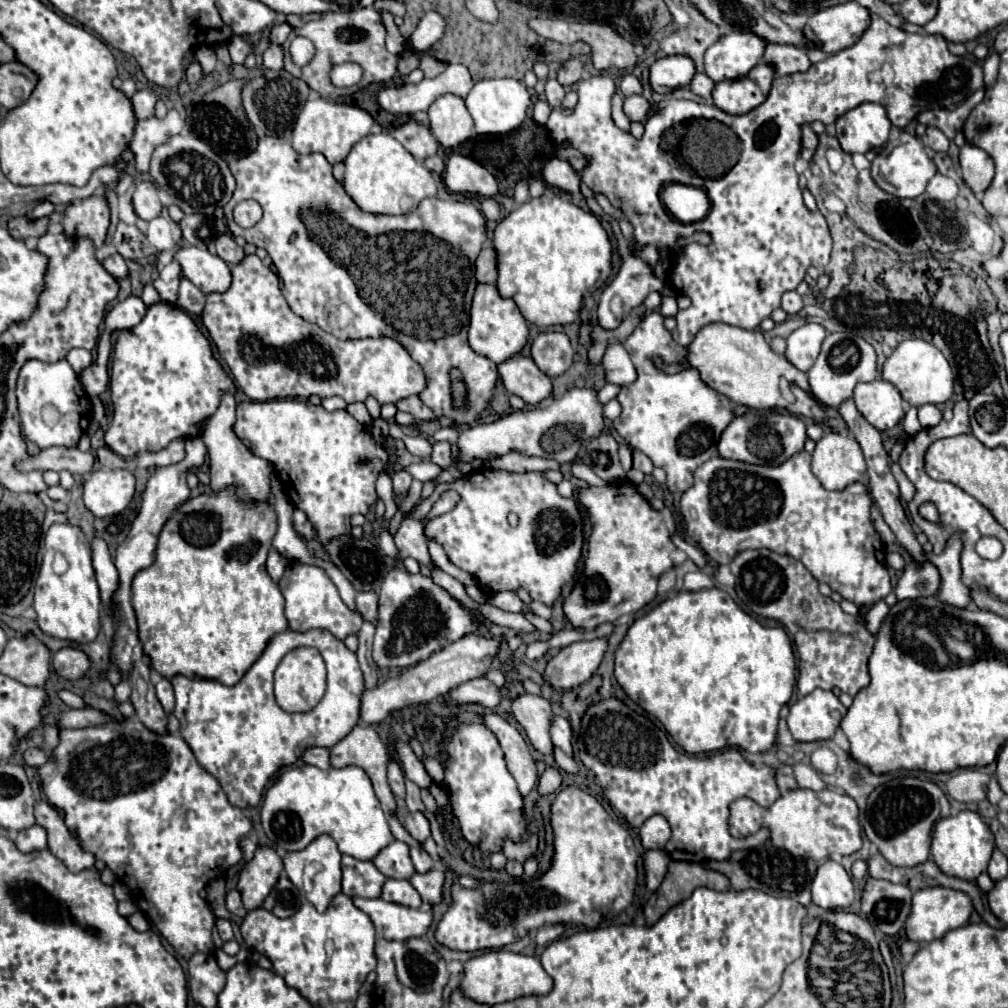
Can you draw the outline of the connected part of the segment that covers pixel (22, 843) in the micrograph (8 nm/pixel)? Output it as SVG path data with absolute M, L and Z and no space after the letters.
M34 824L32 828L26 828L26 830L18 832L18 838L14 840L14 844L20 852L44 850L46 848L46 832L44 832L44 828Z

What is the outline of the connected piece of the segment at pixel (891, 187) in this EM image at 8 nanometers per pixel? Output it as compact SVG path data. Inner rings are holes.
M904 134L904 142L894 148L894 142L888 142L884 146L884 152L878 154L872 160L872 178L874 182L884 188L888 194L894 194L898 198L916 198L926 190L926 184L936 174L936 164L932 162L930 154L924 150L918 138Z

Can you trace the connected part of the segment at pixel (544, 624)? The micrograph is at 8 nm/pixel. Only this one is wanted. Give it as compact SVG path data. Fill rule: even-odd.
M523 612L523 614L535 626L536 629L546 633L552 632L552 625L548 620L531 612Z

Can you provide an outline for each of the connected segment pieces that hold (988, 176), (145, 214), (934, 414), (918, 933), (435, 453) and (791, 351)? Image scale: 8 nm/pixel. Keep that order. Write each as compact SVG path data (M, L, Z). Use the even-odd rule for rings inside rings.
M964 144L960 148L960 168L962 168L964 182L978 196L990 186L994 178L992 158L982 148L976 148L972 144Z
M140 182L134 190L132 196L132 206L138 218L142 220L152 220L160 214L162 204L158 200L158 188L152 182Z
M924 404L924 406L918 408L918 420L920 420L922 428L936 426L940 422L940 418L942 418L942 414L934 404Z
M940 886L924 888L912 894L912 906L910 906L910 914L906 918L904 930L908 940L912 942L932 942L932 940L944 938L950 930L968 924L970 914L972 914L972 900L968 894L950 890L950 888L940 888Z
M434 442L432 446L432 456L430 460L442 468L448 468L452 464L452 456L450 456L450 444L448 442Z
M806 324L806 326L794 330L786 338L788 348L786 348L784 356L796 368L800 368L802 372L808 372L810 366L816 362L816 356L820 354L820 346L822 346L824 338L826 338L826 330L820 324Z

